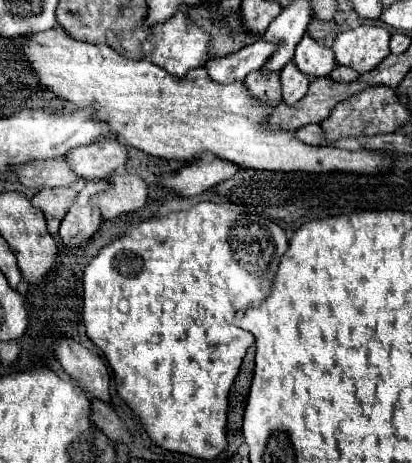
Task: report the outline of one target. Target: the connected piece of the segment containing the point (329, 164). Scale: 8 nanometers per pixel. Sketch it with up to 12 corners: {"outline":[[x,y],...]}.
{"outline":[[60,25],[28,35],[42,85],[128,145],[242,169],[378,173],[382,151],[272,131],[244,81],[178,79]]}

